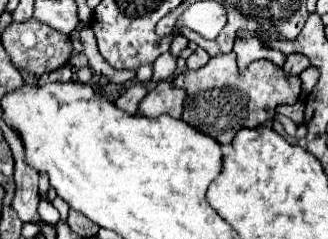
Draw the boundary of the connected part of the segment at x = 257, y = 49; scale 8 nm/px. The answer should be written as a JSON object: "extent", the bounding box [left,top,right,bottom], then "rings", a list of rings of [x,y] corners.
{"extent":[235,38,284,67],"rings":[[[244,38],[236,40],[235,45],[236,57],[238,57],[240,65],[244,65],[244,67],[248,67],[256,59],[272,59],[272,61],[276,61],[276,65],[284,63],[284,55],[278,51],[272,51],[260,39]]]}

